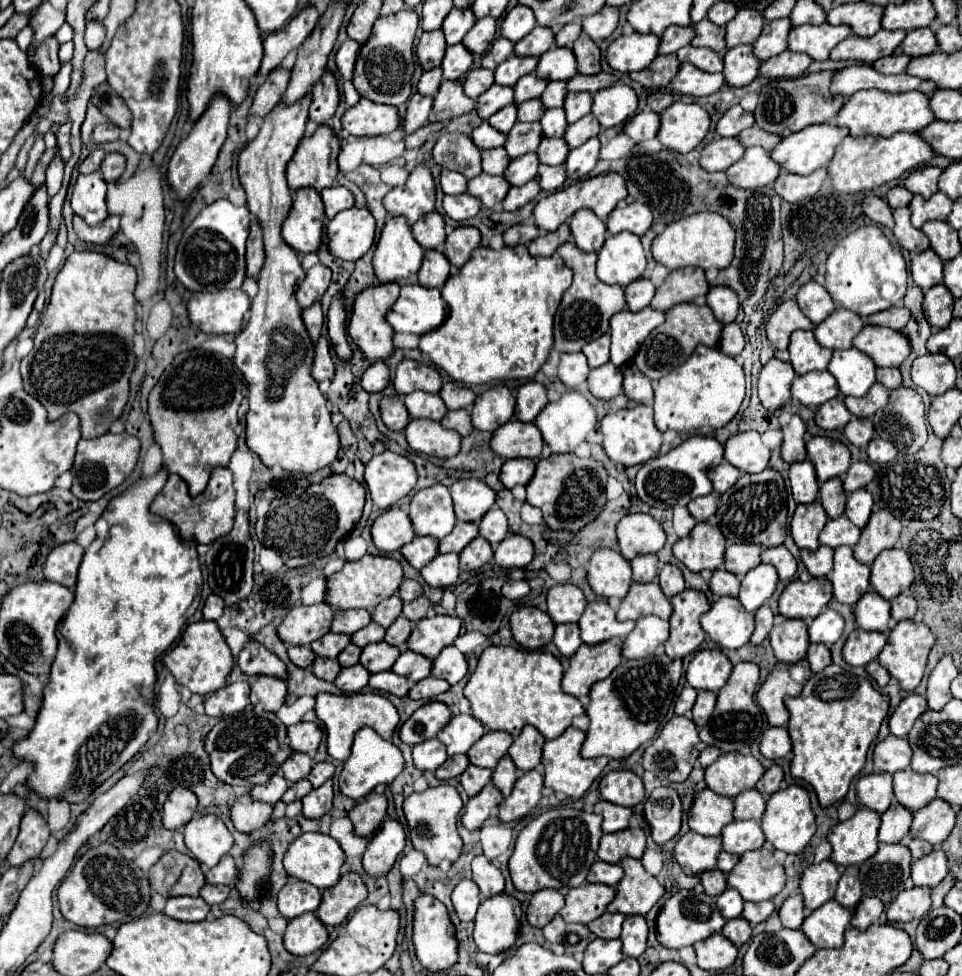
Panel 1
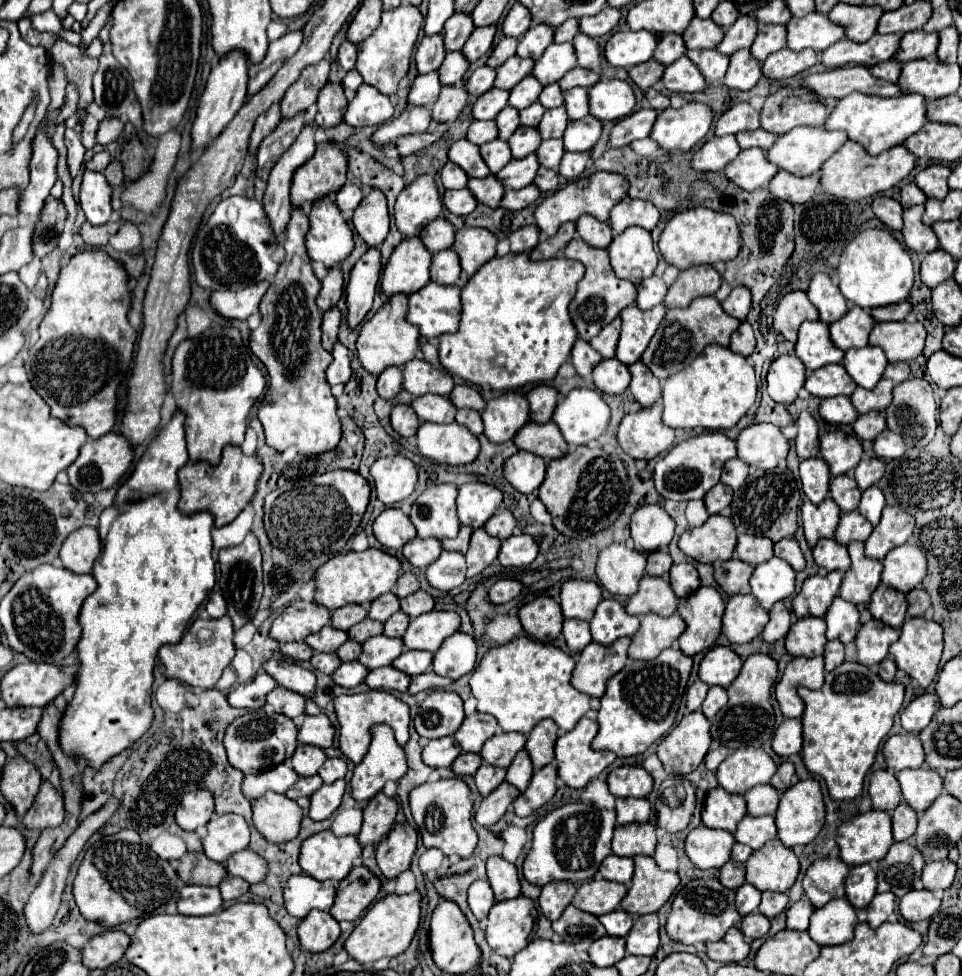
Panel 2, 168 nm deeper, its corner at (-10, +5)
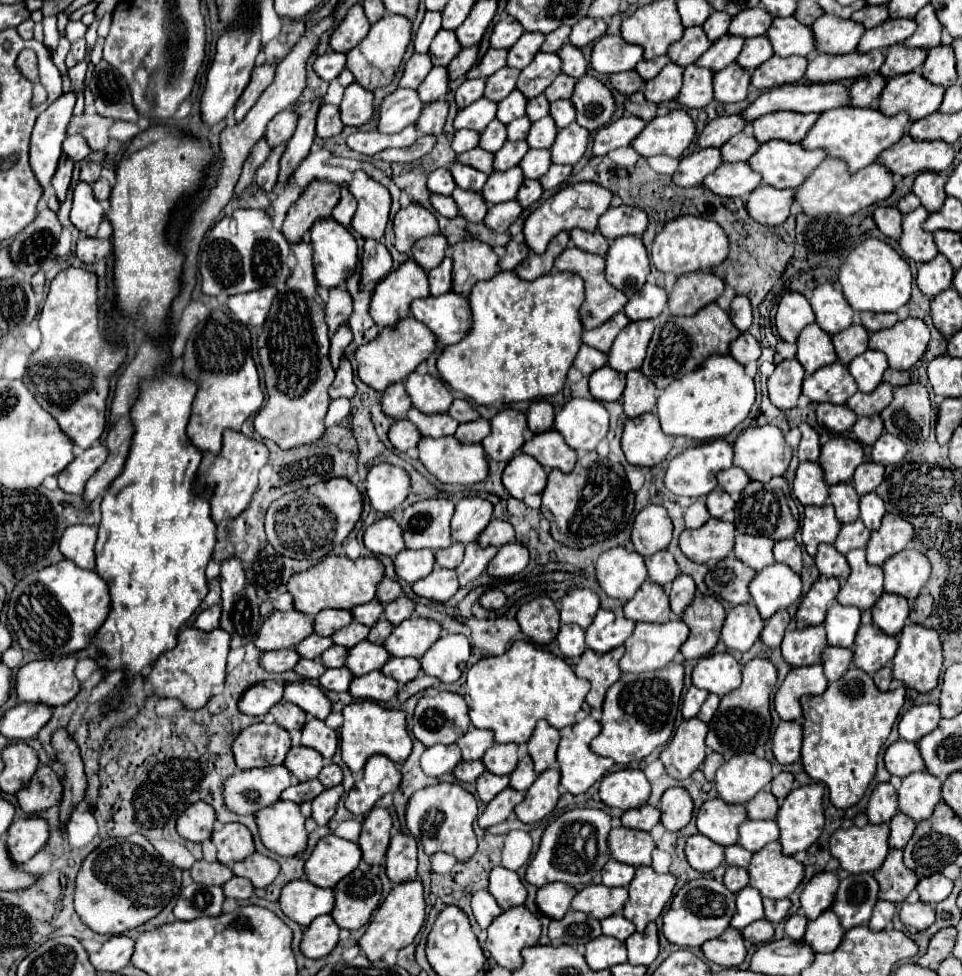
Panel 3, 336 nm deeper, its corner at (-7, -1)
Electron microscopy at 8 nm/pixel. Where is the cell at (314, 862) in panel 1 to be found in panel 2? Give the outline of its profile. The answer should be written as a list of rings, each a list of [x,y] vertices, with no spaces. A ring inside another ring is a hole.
[[[323,830],[303,840],[299,866],[319,882],[343,880],[349,874],[353,860],[359,856],[361,844],[355,836],[335,836],[331,830]]]

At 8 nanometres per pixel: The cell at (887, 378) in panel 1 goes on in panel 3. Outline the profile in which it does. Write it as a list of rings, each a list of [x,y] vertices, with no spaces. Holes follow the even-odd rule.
[[[888,368],[888,370],[884,372],[884,382],[892,384],[892,386],[904,386],[904,384],[910,382],[910,374],[908,374],[908,372],[900,372],[900,370]]]

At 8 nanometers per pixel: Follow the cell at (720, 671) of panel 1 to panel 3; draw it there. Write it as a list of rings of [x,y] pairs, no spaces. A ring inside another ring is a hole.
[[[708,654],[698,660],[694,672],[692,672],[692,682],[712,694],[724,696],[740,686],[742,680],[742,666],[738,660],[730,654]]]

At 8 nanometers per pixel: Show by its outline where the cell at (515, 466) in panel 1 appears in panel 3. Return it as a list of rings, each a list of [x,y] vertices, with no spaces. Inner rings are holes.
[[[520,452],[512,462],[506,464],[502,482],[510,496],[522,500],[526,494],[540,494],[546,488],[548,474],[544,468],[528,454]]]

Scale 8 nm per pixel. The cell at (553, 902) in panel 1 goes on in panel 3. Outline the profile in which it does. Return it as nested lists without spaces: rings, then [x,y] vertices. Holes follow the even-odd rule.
[[[564,882],[544,884],[542,888],[538,888],[536,904],[544,916],[560,920],[568,912],[570,900],[574,898],[574,894],[576,894],[576,888],[568,886]]]

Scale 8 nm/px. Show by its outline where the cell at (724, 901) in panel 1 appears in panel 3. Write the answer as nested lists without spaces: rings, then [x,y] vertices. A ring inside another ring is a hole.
[[[746,886],[744,890],[738,892],[736,900],[736,914],[732,916],[730,926],[736,930],[746,928],[750,922],[764,918],[764,908],[762,908],[762,896],[756,888]]]

